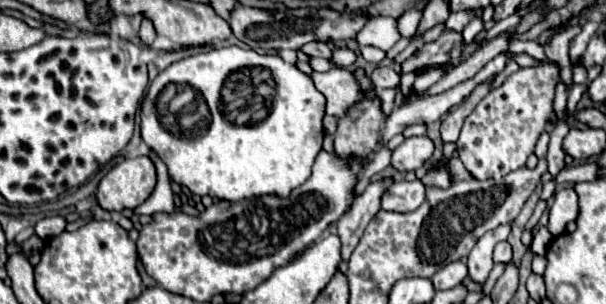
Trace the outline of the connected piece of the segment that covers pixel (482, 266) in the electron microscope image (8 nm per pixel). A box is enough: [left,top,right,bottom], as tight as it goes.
[466,224,512,284]

